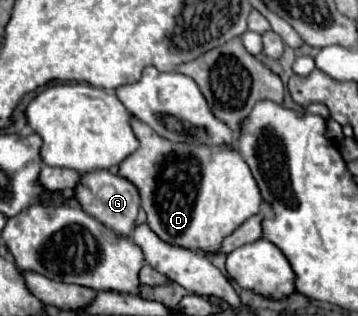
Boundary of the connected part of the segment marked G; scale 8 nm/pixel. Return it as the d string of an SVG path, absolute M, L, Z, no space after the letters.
M110 171L82 173L78 185L74 187L74 197L86 213L90 213L102 225L112 229L116 235L128 237L132 233L140 209L140 197L138 197L138 189L134 189L134 185L130 185L130 181L126 181L124 177L118 177Z

